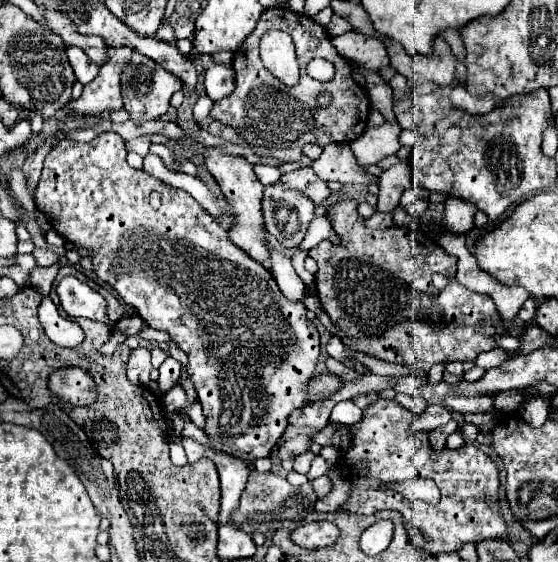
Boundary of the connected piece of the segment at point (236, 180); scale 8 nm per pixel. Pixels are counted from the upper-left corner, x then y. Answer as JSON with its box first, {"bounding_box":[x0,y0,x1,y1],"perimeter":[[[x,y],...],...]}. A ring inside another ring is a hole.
{"bounding_box":[205,147,271,269],"perimeter":[[[207,147],[205,165],[211,171],[211,175],[217,179],[217,183],[221,185],[225,199],[231,203],[231,213],[235,215],[235,221],[229,229],[231,241],[235,241],[235,245],[241,245],[243,251],[247,251],[251,257],[255,257],[261,265],[265,265],[269,269],[271,259],[269,259],[269,251],[267,251],[267,239],[263,235],[263,227],[261,227],[263,225],[261,197],[263,197],[265,187],[253,173],[253,163],[249,163],[245,157],[229,155],[221,147]]]}

